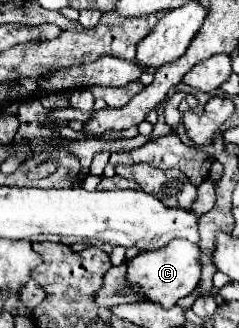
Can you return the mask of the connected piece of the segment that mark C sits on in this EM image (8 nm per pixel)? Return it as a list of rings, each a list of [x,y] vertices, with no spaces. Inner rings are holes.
[[[174,238],[162,248],[140,252],[136,258],[128,260],[128,282],[134,292],[146,294],[150,302],[158,302],[164,308],[172,308],[180,298],[196,290],[202,272],[200,256],[202,256],[200,244],[194,244],[186,238]]]

